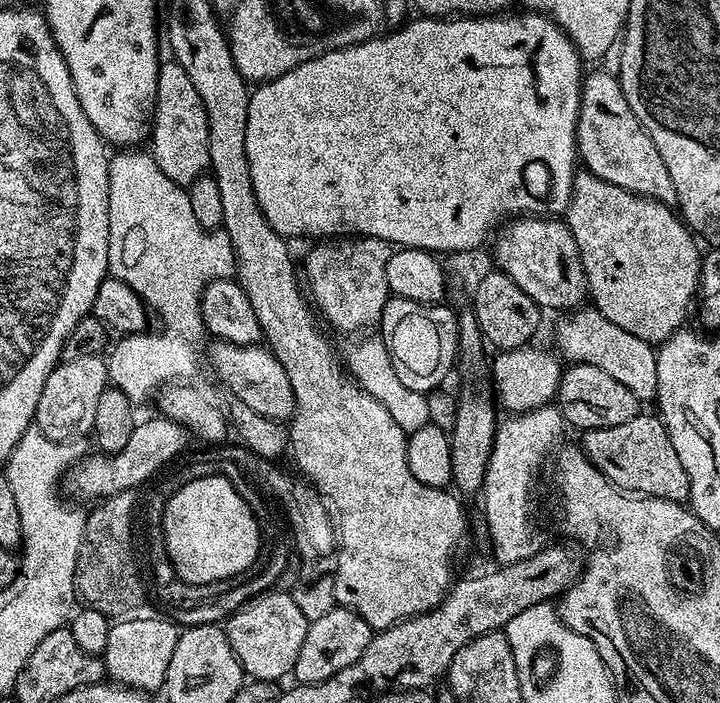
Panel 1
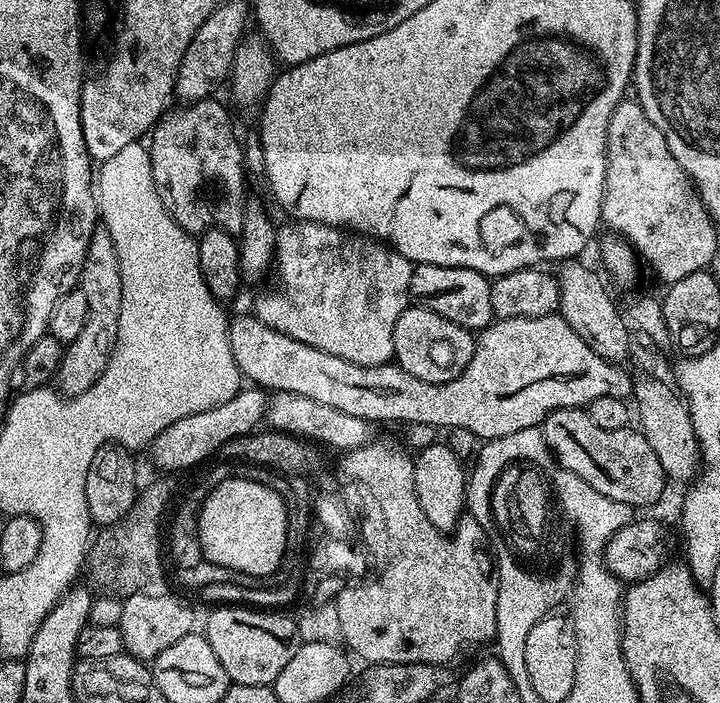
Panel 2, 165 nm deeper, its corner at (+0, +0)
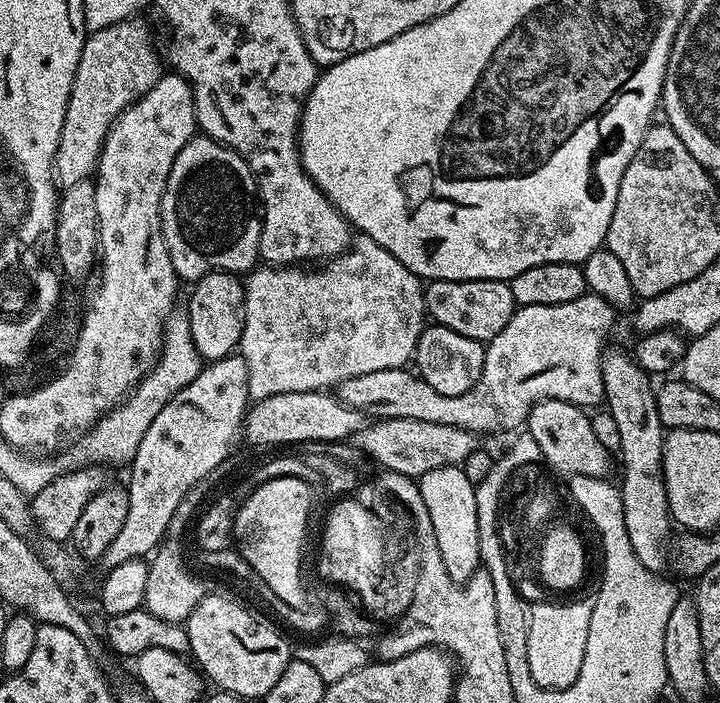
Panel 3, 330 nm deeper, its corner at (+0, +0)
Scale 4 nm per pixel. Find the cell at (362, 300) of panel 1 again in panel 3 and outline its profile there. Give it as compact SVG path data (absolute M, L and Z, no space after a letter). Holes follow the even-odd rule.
M363 234L357 235L345 252L316 267L253 268L244 280L244 305L246 322L238 352L246 362L248 395L253 401L287 392L332 390L344 380L374 374L374 370L405 367L415 357L418 338L426 327L420 277Z

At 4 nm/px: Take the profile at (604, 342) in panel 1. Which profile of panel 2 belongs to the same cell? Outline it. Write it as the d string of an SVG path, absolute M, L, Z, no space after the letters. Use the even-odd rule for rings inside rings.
M647 374L641 375L641 377L641 380L637 379L634 384L634 401L636 400L634 412L635 415L636 412L640 415L639 431L644 433L646 442L650 442L650 446L654 446L654 454L658 454L658 462L662 462L662 470L669 481L691 481L697 475L702 461L700 443L694 434L688 406L674 391L671 383Z

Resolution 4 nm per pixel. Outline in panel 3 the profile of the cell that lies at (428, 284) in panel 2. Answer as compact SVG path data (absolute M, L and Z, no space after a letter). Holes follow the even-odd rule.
M430 280L424 284L424 311L435 323L458 330L471 340L494 339L517 310L512 285L506 280Z

